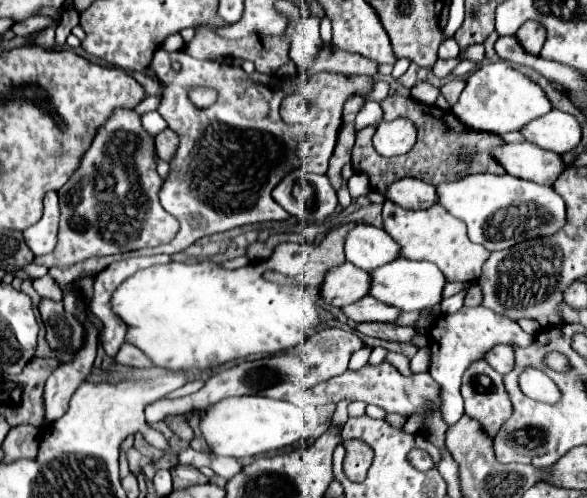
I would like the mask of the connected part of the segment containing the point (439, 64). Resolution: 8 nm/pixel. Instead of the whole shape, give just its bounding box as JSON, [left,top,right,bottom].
[431,58,459,78]

